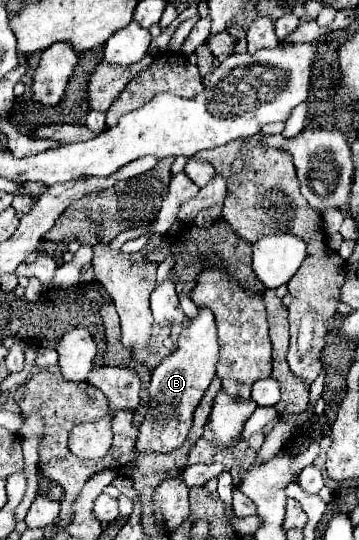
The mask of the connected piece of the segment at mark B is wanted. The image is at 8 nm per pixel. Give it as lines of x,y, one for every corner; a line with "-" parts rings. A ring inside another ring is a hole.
200,308
198,316
190,320
180,338
174,354
164,358
152,372
150,380
150,408
140,424
140,434
136,438
136,458
146,452
172,452
184,444
188,430
192,426
192,414
200,404
204,392
216,376
218,362
218,338
214,314
208,308

